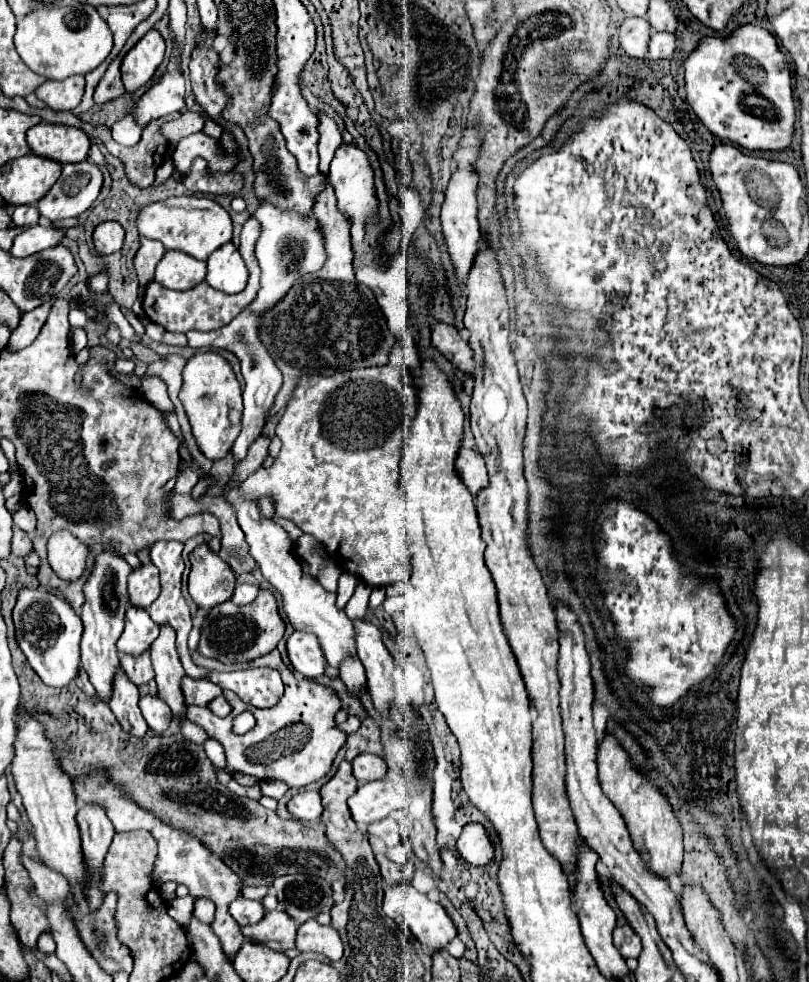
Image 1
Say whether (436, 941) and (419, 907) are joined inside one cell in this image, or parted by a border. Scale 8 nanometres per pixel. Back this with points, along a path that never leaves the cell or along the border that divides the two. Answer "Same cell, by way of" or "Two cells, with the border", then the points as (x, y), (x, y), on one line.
Same cell, by way of (428, 923)

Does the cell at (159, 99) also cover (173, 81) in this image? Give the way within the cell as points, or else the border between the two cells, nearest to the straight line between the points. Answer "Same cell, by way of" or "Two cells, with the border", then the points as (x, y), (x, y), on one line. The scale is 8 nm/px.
Same cell, by way of (162, 94)

